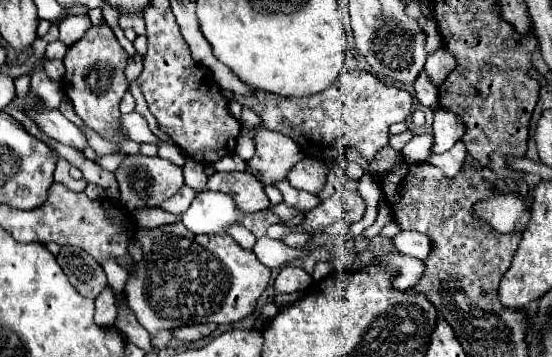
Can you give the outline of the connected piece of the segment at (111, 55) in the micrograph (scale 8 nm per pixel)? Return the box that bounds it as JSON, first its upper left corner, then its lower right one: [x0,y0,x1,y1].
[62,23,128,143]

